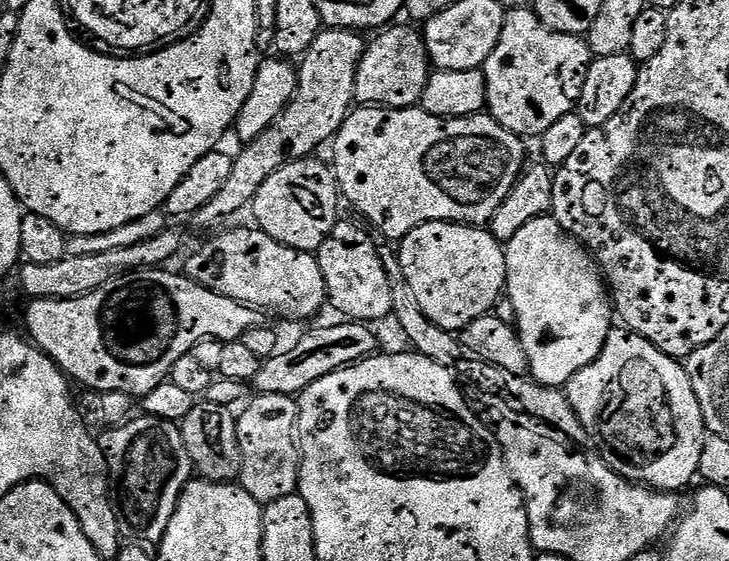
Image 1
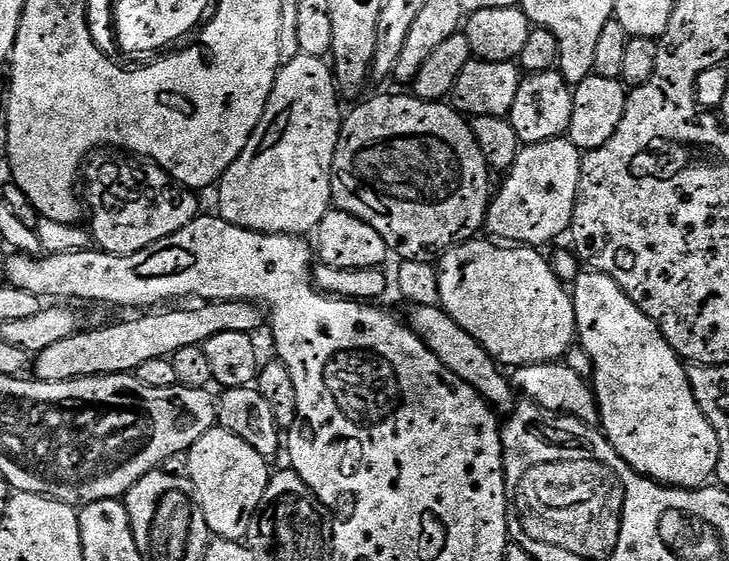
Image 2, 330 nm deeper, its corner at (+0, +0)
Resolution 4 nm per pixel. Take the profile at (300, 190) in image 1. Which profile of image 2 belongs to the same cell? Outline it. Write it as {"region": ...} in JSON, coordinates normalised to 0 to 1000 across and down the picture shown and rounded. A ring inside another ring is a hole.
{"region":[[[414,96],[394,109],[379,134],[376,160],[343,253],[299,323],[302,387],[328,406],[366,414],[369,421],[417,421],[432,415],[442,389],[458,364],[455,291],[461,280],[461,262],[466,258],[466,185],[469,173],[461,155],[458,121],[446,102]]]}

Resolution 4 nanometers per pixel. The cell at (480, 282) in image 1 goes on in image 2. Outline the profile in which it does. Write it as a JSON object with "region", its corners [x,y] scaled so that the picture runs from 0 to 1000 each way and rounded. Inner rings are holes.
{"region":[[[668,424],[669,428],[658,426],[632,428],[630,435],[620,437],[608,456],[602,458],[604,540],[609,554],[617,560],[617,567],[623,567],[623,574],[628,574],[628,581],[634,581],[634,588],[639,588],[639,595],[649,599],[687,652],[698,649],[698,658],[706,660],[723,649],[754,649],[772,643],[778,627],[793,606],[790,553],[783,519],[776,512],[775,501],[770,499],[761,481],[757,480],[753,458],[750,455],[746,458],[741,451],[745,447],[735,439],[698,439],[695,433],[682,431],[675,424]]]}

